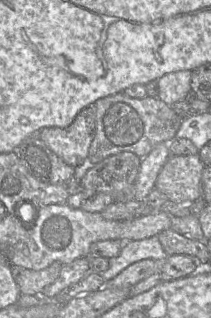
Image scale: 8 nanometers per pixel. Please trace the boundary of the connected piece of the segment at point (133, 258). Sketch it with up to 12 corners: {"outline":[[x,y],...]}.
{"outline":[[157,236],[123,243],[100,276],[107,282],[135,262],[164,261]]}

